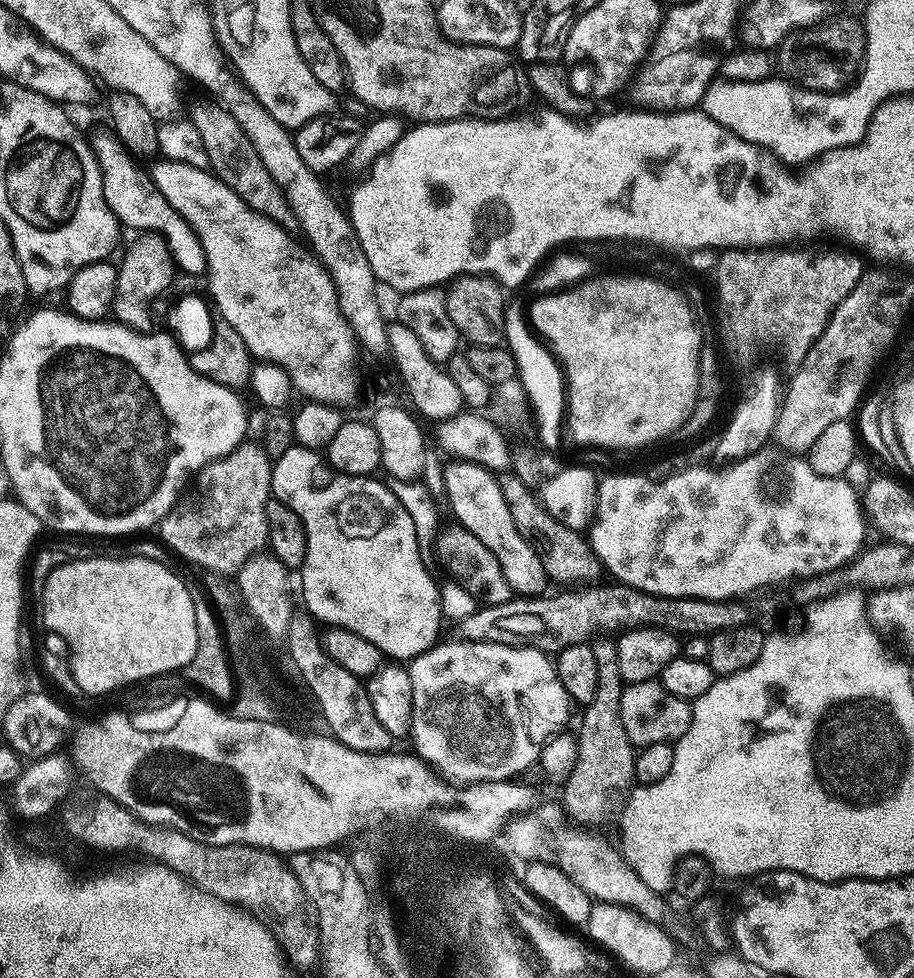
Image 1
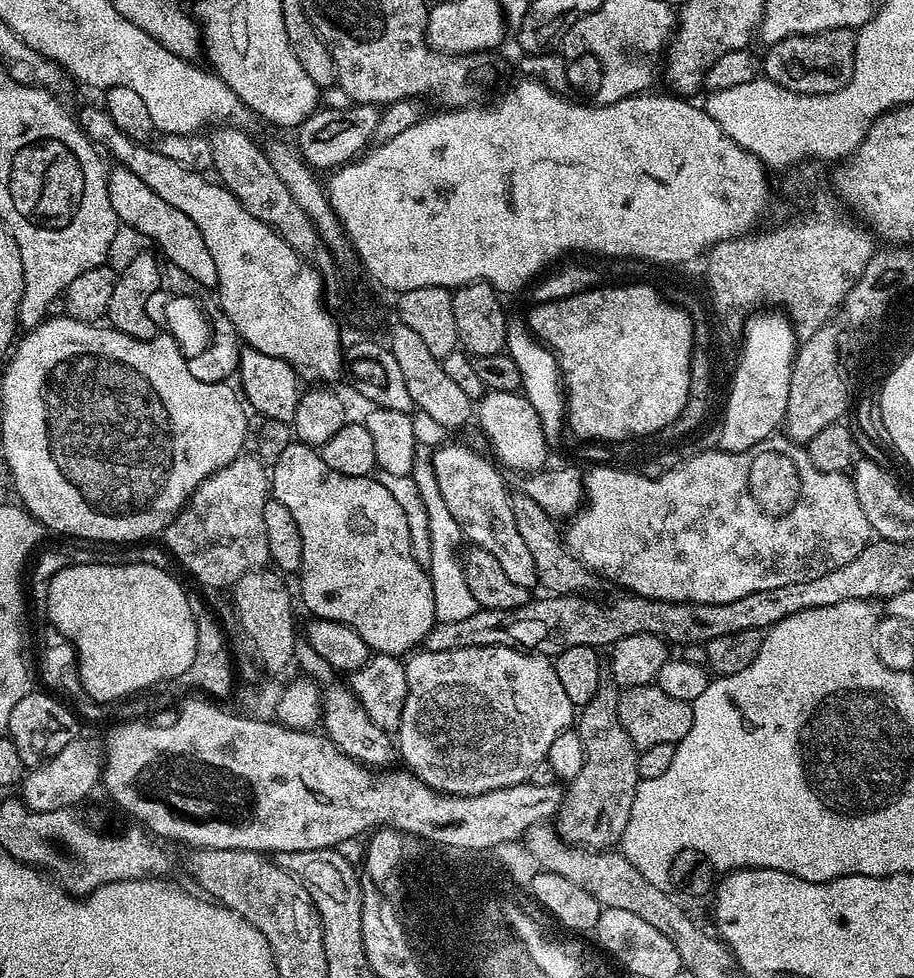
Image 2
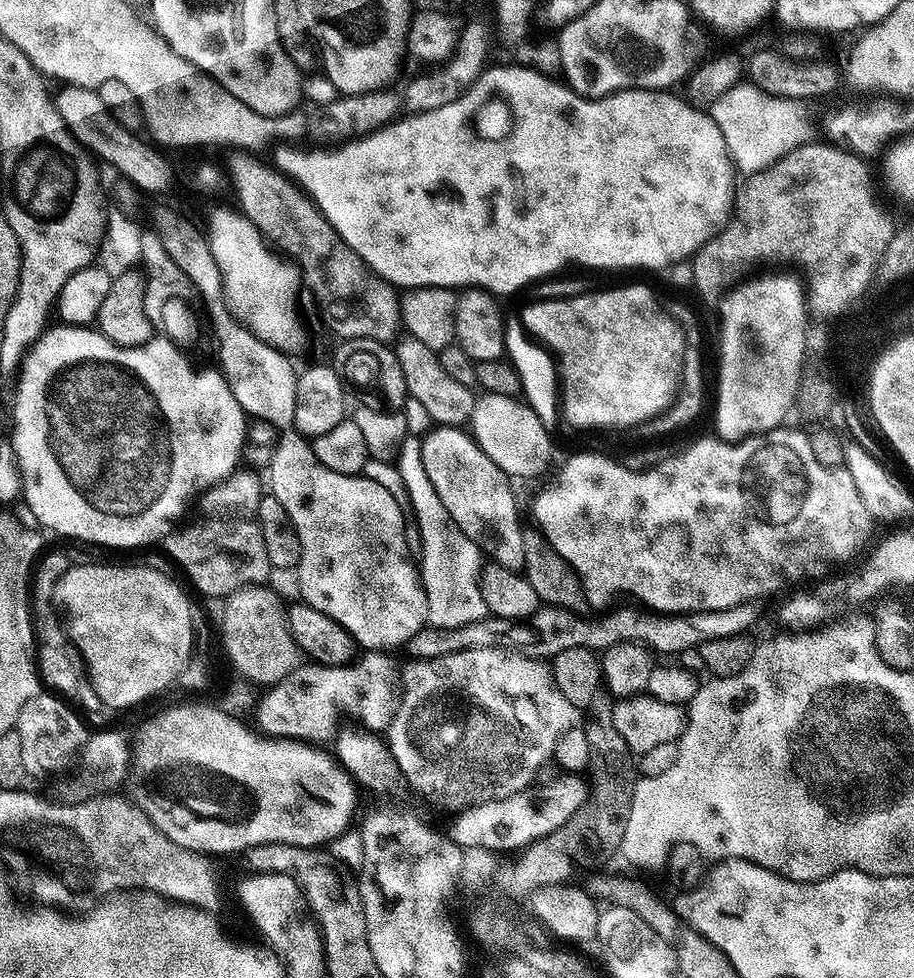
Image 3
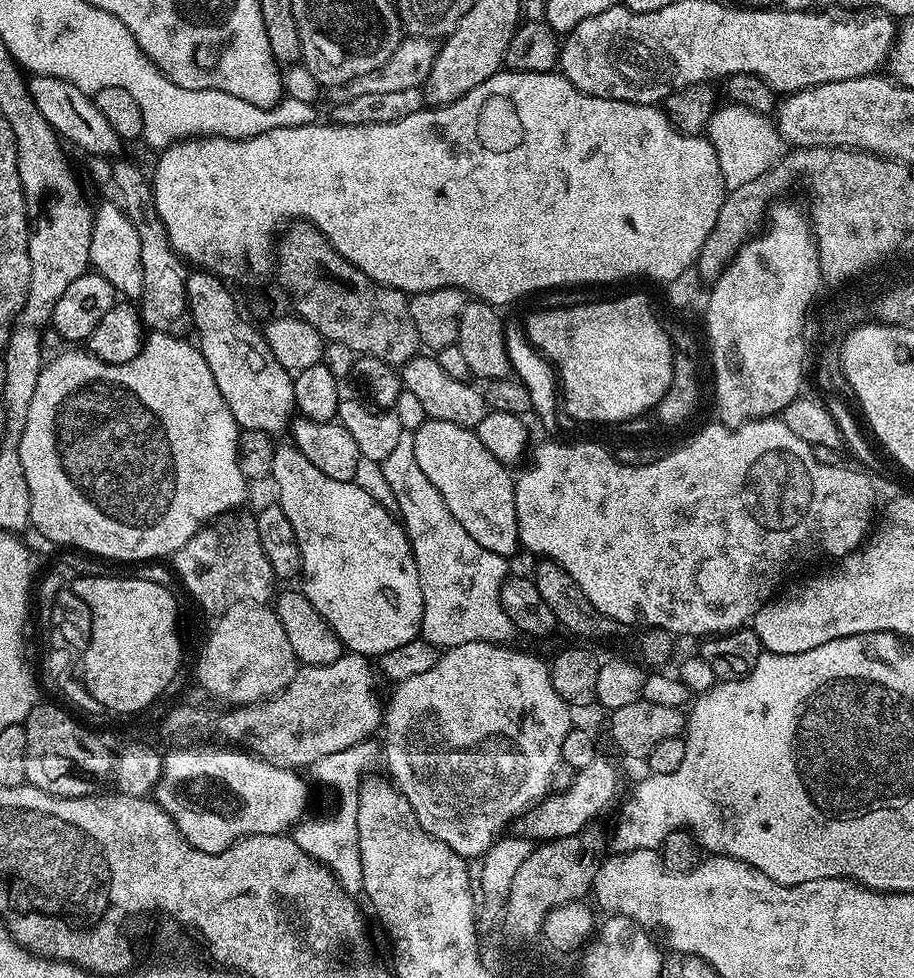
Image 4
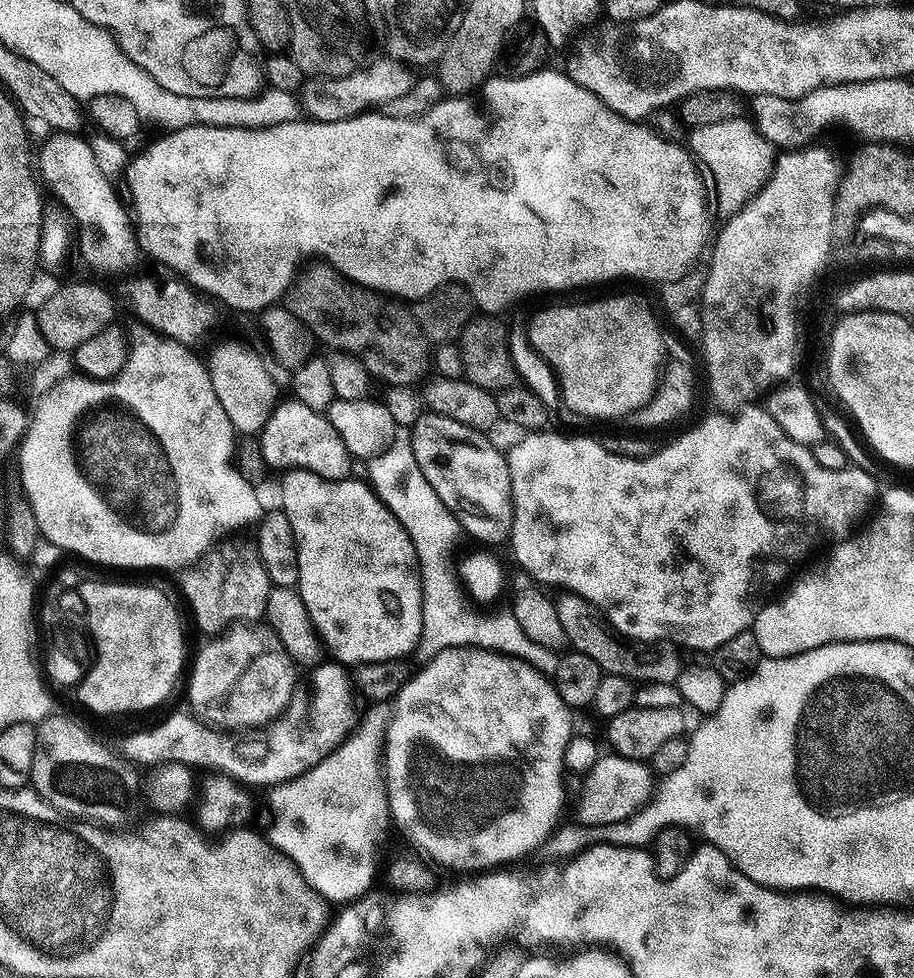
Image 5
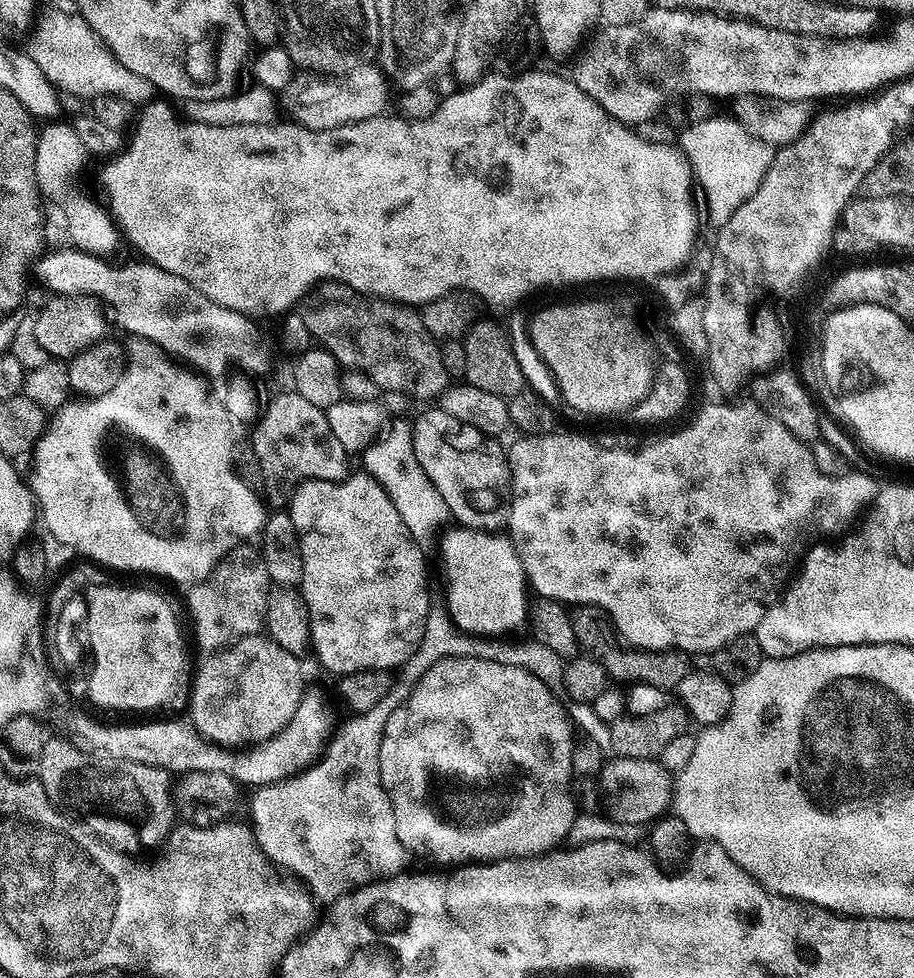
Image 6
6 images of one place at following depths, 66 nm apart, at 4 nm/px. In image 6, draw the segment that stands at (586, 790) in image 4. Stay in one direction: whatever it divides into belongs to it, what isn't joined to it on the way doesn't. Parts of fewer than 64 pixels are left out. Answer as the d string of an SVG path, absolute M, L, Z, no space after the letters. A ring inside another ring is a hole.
M616 756L609 759L604 767L598 773L600 788L608 795L608 812L607 815L615 820L618 824L643 825L642 822L653 821L661 817L671 805L672 789L674 787L673 777L661 766L659 759L639 760L638 758L622 758Z

